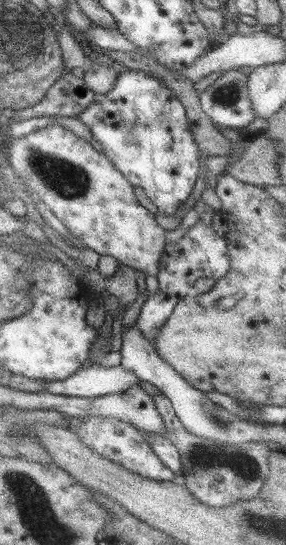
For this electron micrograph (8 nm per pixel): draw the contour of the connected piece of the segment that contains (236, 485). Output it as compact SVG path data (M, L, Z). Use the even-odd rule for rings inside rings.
M157 393L152 399L163 419L163 437L177 448L181 463L181 474L176 477L177 482L187 487L193 497L209 507L223 507L233 506L243 499L251 499L259 494L259 488L267 478L267 448L263 443L226 446L209 443L196 435L189 435L183 429L169 399L163 393Z

